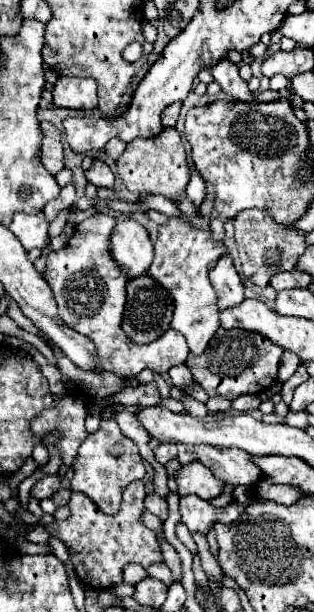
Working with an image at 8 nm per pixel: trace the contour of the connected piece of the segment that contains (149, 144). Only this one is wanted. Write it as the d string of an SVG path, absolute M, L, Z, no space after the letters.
M165 129L157 137L133 139L131 143L127 143L123 155L117 159L117 173L131 193L163 195L177 203L177 193L185 193L185 187L191 179L181 135L177 133L177 129Z

